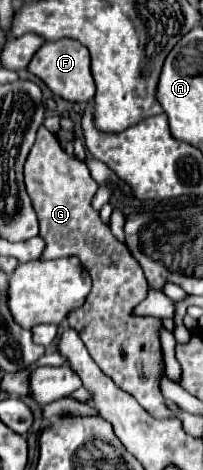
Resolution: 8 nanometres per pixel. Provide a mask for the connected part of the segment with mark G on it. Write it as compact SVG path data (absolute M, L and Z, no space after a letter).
M42 126L26 158L24 180L38 214L40 238L46 242L40 260L76 256L92 278L92 292L80 308L68 312L68 324L78 330L98 368L108 374L118 388L132 394L152 418L174 418L176 414L164 404L160 390L164 376L160 344L162 318L134 314L134 308L146 298L146 278L126 244L114 238L108 224L104 224L100 214L92 208L98 182L90 176L88 166L70 158L60 142L56 142L56 134Z

